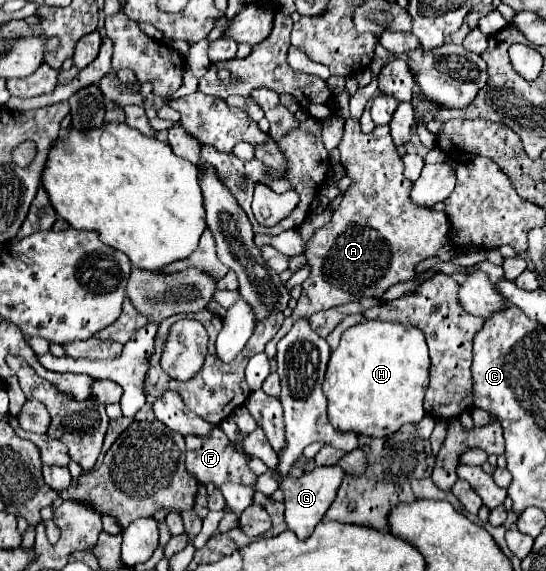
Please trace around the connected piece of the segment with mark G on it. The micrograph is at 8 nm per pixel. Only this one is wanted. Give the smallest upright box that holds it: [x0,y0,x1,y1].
[280,466,342,540]

